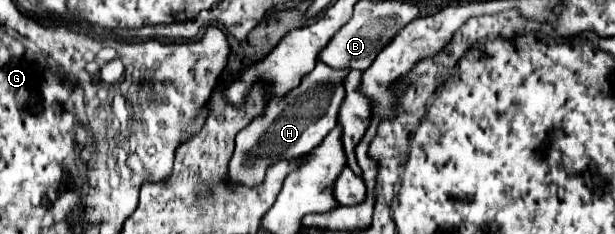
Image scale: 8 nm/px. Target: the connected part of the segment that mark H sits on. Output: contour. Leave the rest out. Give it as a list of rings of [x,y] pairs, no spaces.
[[[317,61],[315,69],[301,79],[301,85],[289,91],[285,99],[273,99],[265,113],[237,135],[237,173],[229,175],[229,183],[245,183],[255,187],[263,181],[269,165],[279,159],[297,159],[317,147],[325,135],[337,125],[337,111],[345,99],[345,77],[351,69],[333,69]]]

